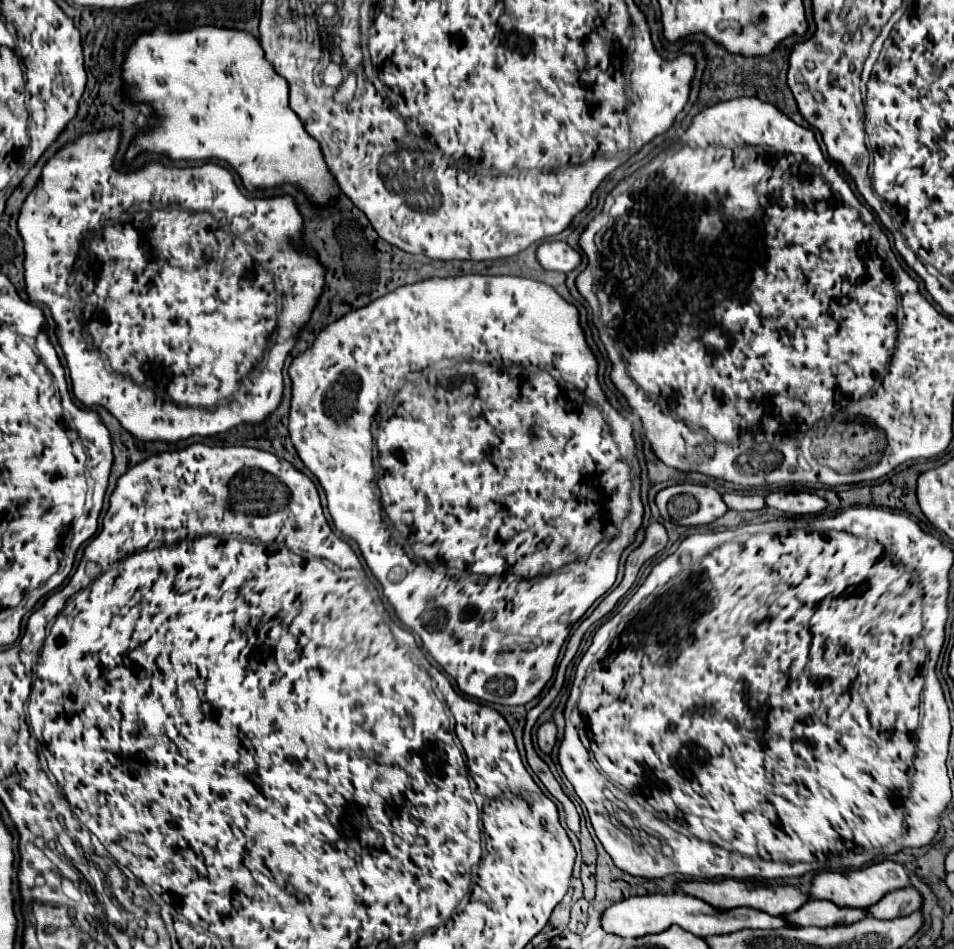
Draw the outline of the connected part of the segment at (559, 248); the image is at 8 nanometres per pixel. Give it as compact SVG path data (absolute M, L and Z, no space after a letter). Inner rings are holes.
M543 242L537 248L535 256L545 270L555 270L563 274L571 272L581 262L581 256L567 242Z

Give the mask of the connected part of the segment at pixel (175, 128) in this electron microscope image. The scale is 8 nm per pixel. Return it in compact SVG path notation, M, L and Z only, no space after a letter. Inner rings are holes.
M165 26L163 28L155 28L153 32L141 34L135 40L135 44L127 50L125 62L123 62L123 78L125 78L125 84L129 88L129 98L133 102L149 102L155 108L155 114L157 114L157 118L155 118L155 122L151 126L151 132L137 136L133 140L133 144L129 146L127 156L125 156L127 162L131 162L139 152L167 154L171 160L223 160L223 162L227 162L227 164L231 164L235 168L235 172L241 176L245 188L251 190L251 192L257 190L257 188L273 188L273 186L279 186L283 182L291 182L291 184L301 186L311 196L311 200L315 204L325 204L325 202L329 202L329 198L339 194L339 186L337 186L333 174L327 170L319 144L305 132L303 122L289 108L289 86L285 84L285 78L275 74L273 66L263 56L259 40L249 36L247 32L223 30L223 28L215 28L215 26L199 26L199 28L193 28L193 30L185 30L185 32L177 32L177 30L171 30L171 28L165 30Z

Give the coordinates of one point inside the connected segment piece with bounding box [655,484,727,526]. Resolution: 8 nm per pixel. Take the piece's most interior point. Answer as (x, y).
(709, 504)

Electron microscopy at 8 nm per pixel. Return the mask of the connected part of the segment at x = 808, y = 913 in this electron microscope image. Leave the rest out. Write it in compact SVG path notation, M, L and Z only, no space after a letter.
M809 900L805 902L805 906L801 906L801 910L795 910L793 914L783 914L781 918L785 918L789 922L789 926L835 926L835 924L853 924L859 922L867 916L865 910L857 910L857 908L839 908L833 902L825 902L825 900Z

